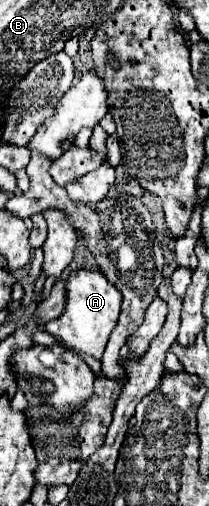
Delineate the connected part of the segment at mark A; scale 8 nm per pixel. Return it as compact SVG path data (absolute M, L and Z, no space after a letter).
M78 269L66 281L66 309L60 317L48 321L44 329L64 341L66 347L88 353L96 359L102 359L104 347L112 329L120 317L122 295L120 291L106 279L100 269Z

